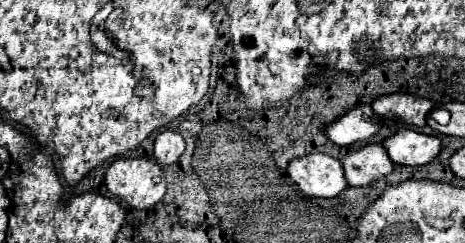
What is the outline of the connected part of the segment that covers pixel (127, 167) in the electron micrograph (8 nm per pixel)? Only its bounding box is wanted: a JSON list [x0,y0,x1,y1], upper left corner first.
[105,158,165,210]

